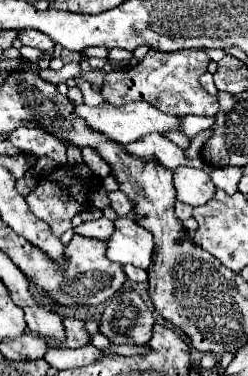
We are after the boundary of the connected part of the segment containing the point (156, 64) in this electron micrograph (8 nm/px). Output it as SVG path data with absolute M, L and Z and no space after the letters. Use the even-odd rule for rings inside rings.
M184 49L172 53L148 51L146 57L136 67L106 73L102 93L106 102L117 107L126 103L146 101L156 109L177 117L184 115L212 117L218 111L218 101L214 95L208 95L198 83L198 77L208 71L208 63L210 59L202 49Z

